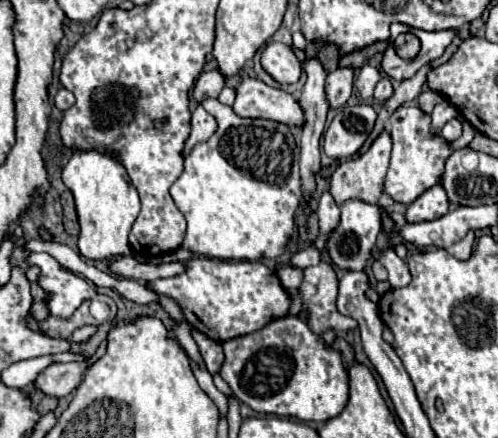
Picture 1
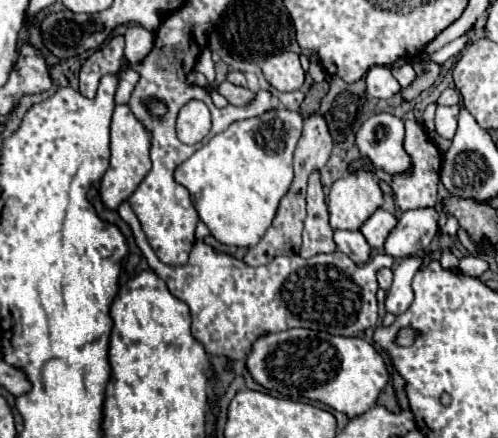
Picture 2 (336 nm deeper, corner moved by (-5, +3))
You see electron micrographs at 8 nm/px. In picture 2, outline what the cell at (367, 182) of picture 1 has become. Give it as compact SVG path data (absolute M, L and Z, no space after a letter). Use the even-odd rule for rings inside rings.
M356 171L330 187L328 213L332 229L358 231L362 223L382 205L378 181L368 171Z

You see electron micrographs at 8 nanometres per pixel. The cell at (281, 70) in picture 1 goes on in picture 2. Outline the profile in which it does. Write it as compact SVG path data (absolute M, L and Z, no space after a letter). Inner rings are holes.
M280 53L268 57L262 65L266 81L278 91L296 91L304 83L304 71L296 53Z

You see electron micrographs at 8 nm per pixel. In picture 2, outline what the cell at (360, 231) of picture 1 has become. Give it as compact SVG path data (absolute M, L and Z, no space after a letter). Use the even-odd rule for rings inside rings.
M378 209L364 225L362 225L362 235L366 237L366 241L370 243L370 247L372 249L376 249L376 251L380 251L382 249L382 245L384 245L384 241L386 241L386 237L388 237L388 233L396 227L396 217L392 215L392 213L388 213L388 211L384 211L384 209Z

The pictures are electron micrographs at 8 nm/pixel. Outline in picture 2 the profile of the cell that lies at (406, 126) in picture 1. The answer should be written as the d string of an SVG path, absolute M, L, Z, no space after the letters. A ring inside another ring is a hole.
M406 119L404 125L406 125L404 147L406 147L406 153L412 157L414 169L410 171L410 175L394 175L390 185L394 189L396 205L400 207L400 211L410 211L410 209L420 209L420 207L434 207L436 205L436 187L438 187L438 181L440 181L440 163L442 163L440 151L416 121Z

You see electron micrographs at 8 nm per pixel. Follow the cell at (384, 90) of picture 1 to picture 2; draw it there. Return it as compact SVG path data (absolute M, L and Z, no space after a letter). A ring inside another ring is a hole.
M404 63L402 67L392 67L392 75L396 77L396 81L402 87L408 87L416 79L416 73L414 73L414 69L412 69L410 63Z

